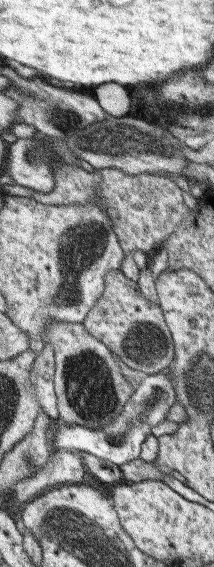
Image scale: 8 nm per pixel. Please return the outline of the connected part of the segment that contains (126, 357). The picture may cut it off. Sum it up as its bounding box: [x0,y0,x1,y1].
[83,271,175,375]

